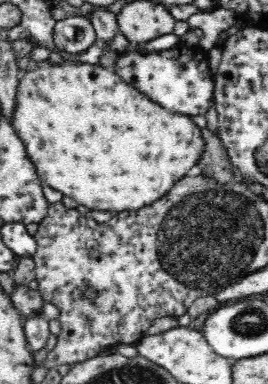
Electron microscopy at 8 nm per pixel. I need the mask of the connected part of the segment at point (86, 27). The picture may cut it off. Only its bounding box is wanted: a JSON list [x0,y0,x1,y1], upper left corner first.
[53,16,96,53]

